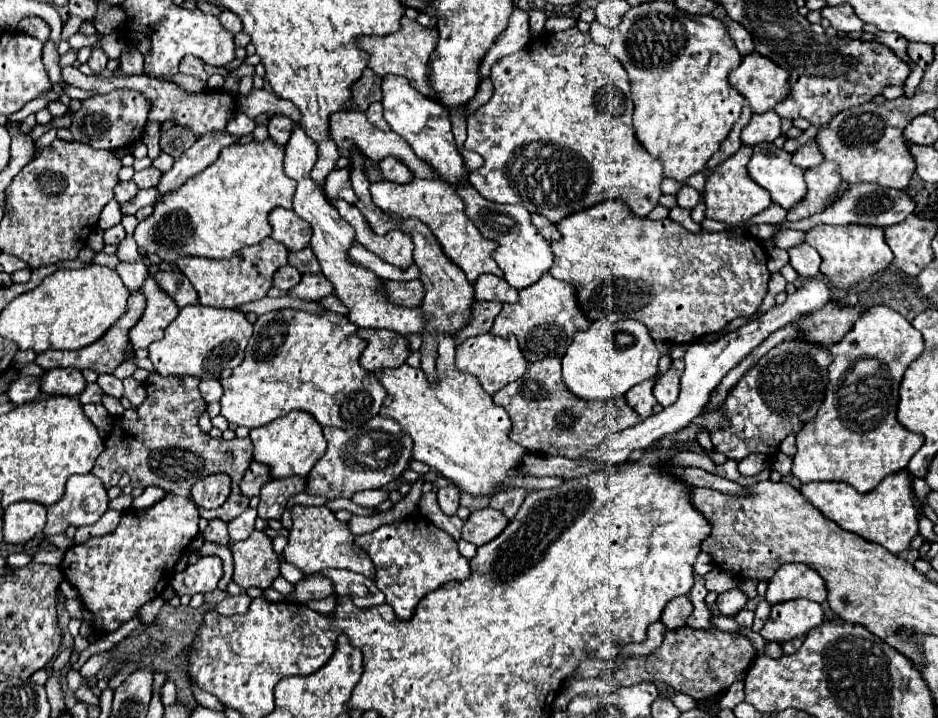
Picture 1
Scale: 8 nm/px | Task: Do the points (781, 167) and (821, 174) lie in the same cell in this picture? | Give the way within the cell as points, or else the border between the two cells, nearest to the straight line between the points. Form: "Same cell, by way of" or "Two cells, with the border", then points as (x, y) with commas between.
Two cells, with the border (787, 210), (794, 208), (796, 205), (799, 205), (806, 196), (807, 185), (803, 178), (804, 171)

